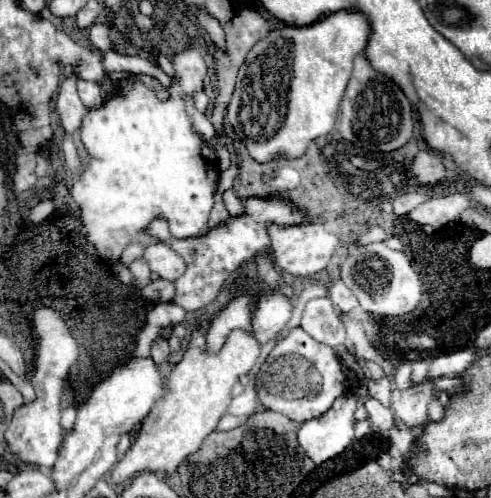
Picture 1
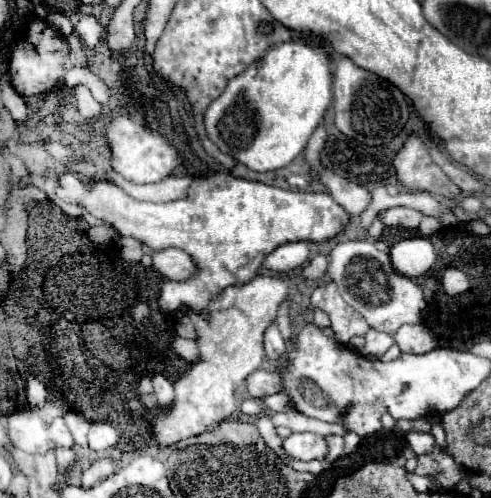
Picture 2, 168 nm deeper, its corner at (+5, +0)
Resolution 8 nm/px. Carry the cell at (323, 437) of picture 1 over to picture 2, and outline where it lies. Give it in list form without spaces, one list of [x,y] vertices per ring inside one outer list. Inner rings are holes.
[[[301,432],[301,434],[291,434],[285,442],[283,448],[287,450],[289,456],[297,458],[297,460],[325,460],[329,446],[327,440],[321,434],[313,434],[313,432]]]

